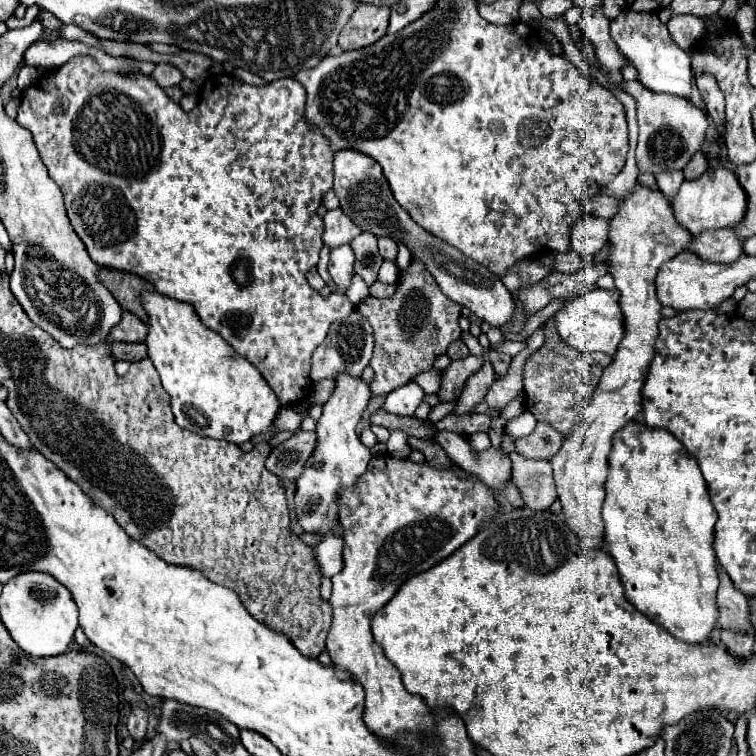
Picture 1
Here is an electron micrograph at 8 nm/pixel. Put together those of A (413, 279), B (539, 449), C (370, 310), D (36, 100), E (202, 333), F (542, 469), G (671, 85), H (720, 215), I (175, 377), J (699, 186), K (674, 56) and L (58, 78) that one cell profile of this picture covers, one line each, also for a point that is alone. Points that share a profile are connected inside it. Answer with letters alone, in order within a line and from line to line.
A C
B
D L
E I
F
G K
H J

